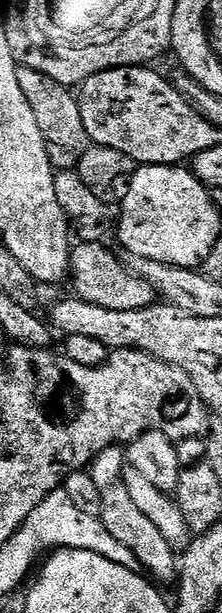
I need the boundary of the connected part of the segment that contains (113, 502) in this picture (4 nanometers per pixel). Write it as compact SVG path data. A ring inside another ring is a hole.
M118 446L104 449L92 461L92 475L96 486L100 490L100 502L102 503L101 518L104 526L108 526L108 531L119 539L120 542L124 542L124 546L128 546L128 550L132 550L132 554L136 554L139 565L155 581L173 581L178 575L178 556L176 555L175 548L168 544L159 527L132 500L129 490L125 486L125 478L123 476L123 472L127 467L127 453Z

